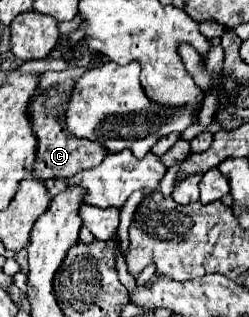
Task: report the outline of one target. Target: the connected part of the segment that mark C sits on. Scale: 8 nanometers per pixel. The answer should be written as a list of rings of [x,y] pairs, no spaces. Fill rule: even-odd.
[[[87,67],[81,69],[67,69],[67,71],[45,71],[39,75],[37,83],[37,95],[29,101],[29,121],[33,127],[33,133],[37,137],[39,149],[37,149],[37,159],[33,163],[33,177],[45,181],[45,179],[69,179],[77,175],[83,169],[91,169],[103,161],[105,147],[99,143],[93,143],[89,139],[79,139],[71,135],[65,127],[65,109],[67,109],[67,99],[73,91],[75,81]]]

